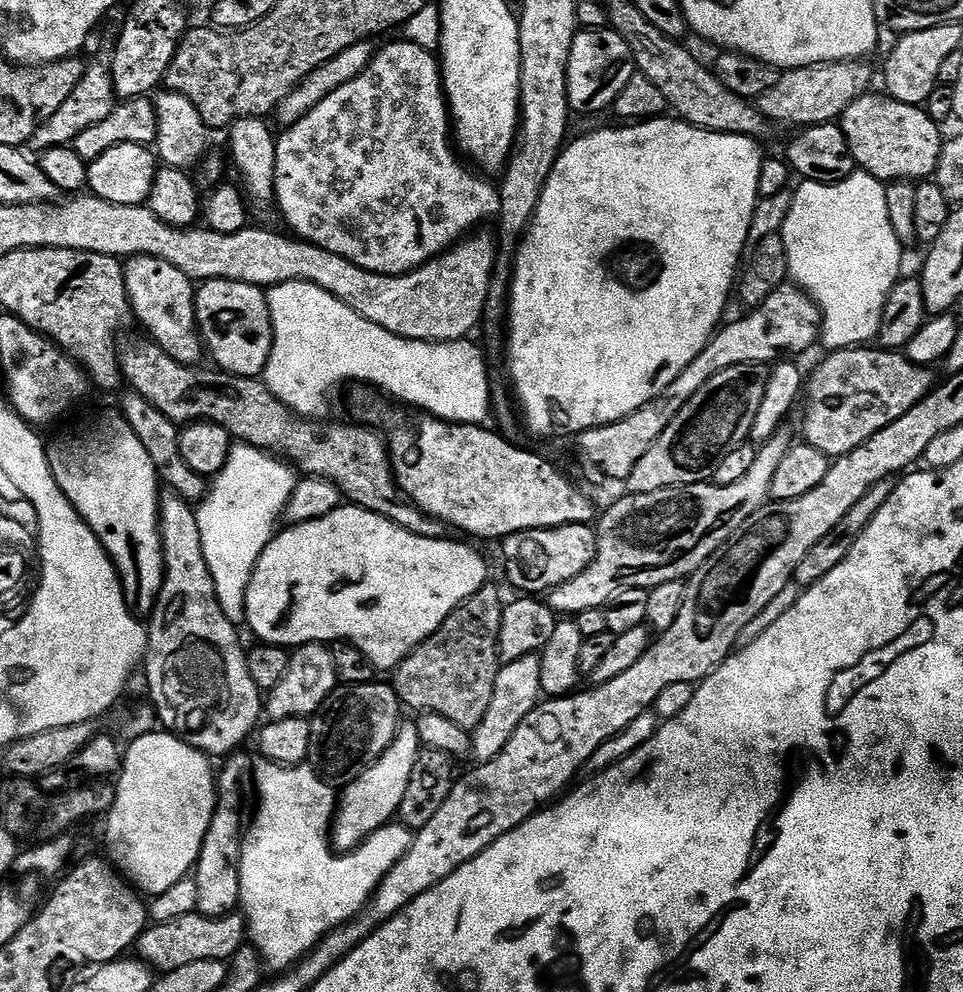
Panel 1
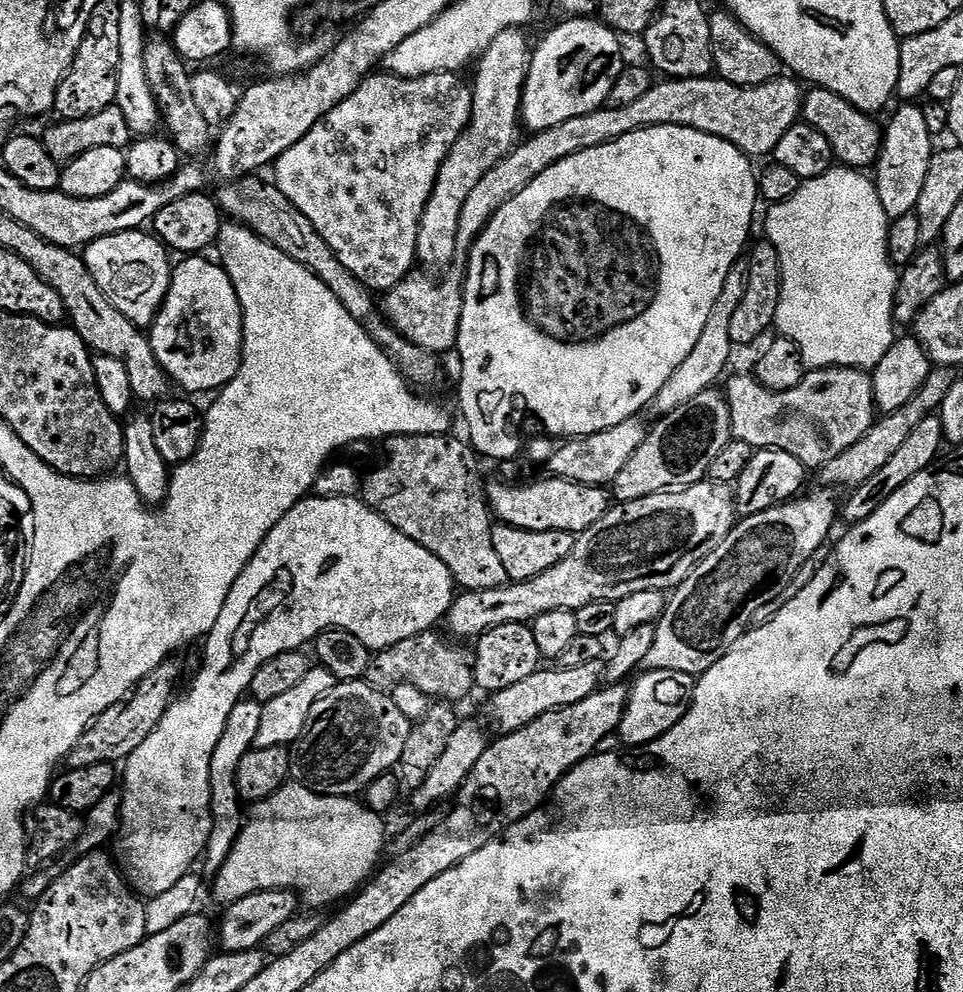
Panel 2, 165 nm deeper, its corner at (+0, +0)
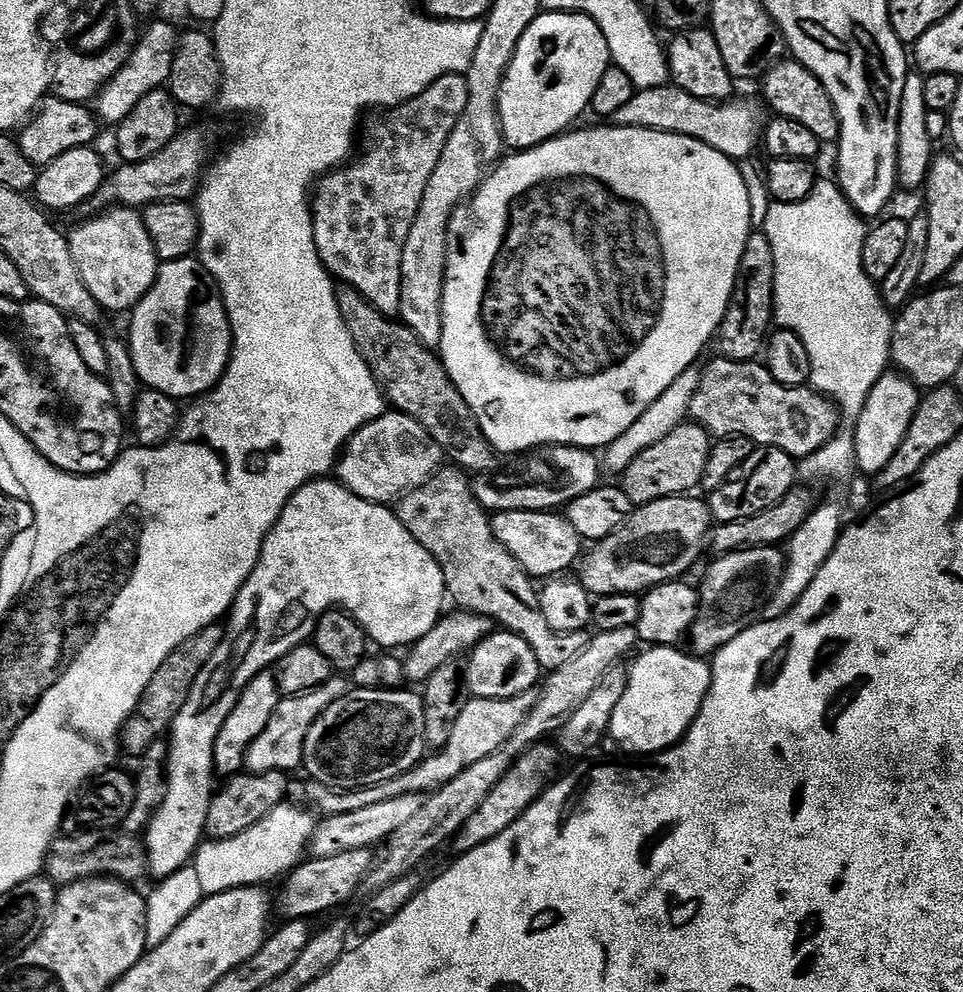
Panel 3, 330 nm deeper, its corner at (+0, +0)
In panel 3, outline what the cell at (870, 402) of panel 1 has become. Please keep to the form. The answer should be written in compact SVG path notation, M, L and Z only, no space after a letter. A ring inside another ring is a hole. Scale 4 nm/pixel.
M715 358L708 365L703 365L700 374L700 385L698 390L694 394L694 400L690 402L690 416L695 423L700 427L705 428L709 436L713 438L723 438L725 436L745 436L747 440L751 440L753 445L763 446L765 448L777 448L778 450L786 450L786 454L790 454L794 458L803 458L814 454L819 448L824 448L825 445L832 441L833 436L836 435L838 429L842 424L842 413L835 404L832 403L828 397L822 395L821 392L817 392L815 388L811 386L805 386L803 388L787 388L782 386L770 373L768 373L767 367L760 362L745 362L743 360L726 360L723 358Z

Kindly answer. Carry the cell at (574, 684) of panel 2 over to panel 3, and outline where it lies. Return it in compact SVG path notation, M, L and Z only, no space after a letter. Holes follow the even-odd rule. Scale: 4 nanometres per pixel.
M535 691L523 692L514 698L470 698L462 706L462 714L450 733L450 742L446 746L435 749L431 754L425 755L410 770L398 774L381 784L369 788L359 788L353 792L338 792L334 788L322 786L316 780L308 780L304 788L305 805L311 806L321 817L350 814L350 810L362 810L366 806L375 806L378 802L390 802L390 798L402 798L406 794L430 794L441 788L446 782L458 778L462 770L474 766L474 762L482 762L489 754L494 754L507 742L526 722L526 714L534 710L537 693Z

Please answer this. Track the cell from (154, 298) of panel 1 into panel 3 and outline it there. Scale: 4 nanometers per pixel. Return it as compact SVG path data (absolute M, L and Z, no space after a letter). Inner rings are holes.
M113 206L88 219L92 220L78 225L68 236L74 266L78 266L86 290L90 290L105 313L127 313L140 303L156 281L158 261L154 242L150 242L141 213L135 208Z

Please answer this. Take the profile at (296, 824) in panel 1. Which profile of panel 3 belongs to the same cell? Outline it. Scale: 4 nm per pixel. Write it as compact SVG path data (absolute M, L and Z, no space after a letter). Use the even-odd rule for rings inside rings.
M288 802L280 804L269 816L262 818L254 826L250 826L250 830L234 838L225 840L208 838L201 843L196 850L194 867L198 872L204 896L222 894L235 888L264 886L267 885L267 880L279 881L287 877L292 869L301 864L309 851L312 831L315 830L317 821L312 820L311 811L303 807L291 808L290 804Z

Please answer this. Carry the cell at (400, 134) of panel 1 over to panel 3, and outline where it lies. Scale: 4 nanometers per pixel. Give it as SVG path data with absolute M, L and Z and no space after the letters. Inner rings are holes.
M467 75L438 78L418 98L410 98L397 108L387 109L368 128L368 149L364 156L337 168L321 177L311 197L314 242L328 275L340 284L349 284L362 294L384 316L399 317L402 298L402 246L406 246L406 234L414 222L414 214L426 194L426 182L434 174L434 166L442 158L442 150L462 114L468 97Z

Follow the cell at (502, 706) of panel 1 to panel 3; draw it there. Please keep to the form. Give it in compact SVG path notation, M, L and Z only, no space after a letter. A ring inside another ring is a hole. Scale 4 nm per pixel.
M406 794L402 798L390 798L390 802L378 802L375 806L366 806L362 810L350 810L350 814L323 817L312 831L310 852L315 858L334 858L334 854L346 854L350 850L375 849L376 844L383 845L405 822L410 822L422 810L425 797L421 794Z

